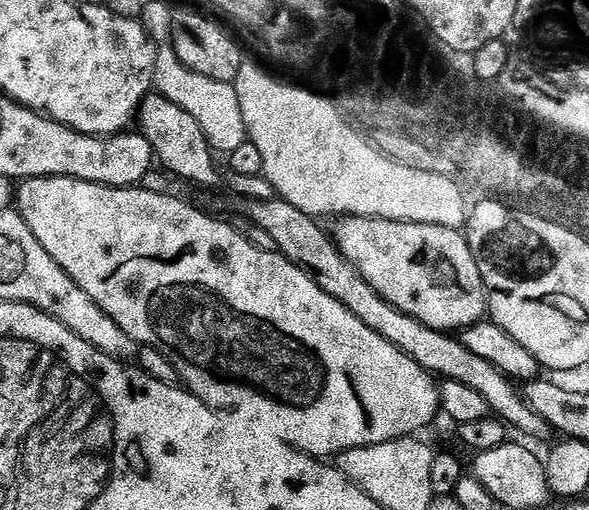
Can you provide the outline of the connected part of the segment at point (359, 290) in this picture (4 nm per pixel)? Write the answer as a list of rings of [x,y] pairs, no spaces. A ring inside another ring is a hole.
[[[279,197],[254,200],[247,206],[247,218],[273,239],[276,250],[285,255],[294,266],[301,267],[314,281],[314,285],[318,285],[318,289],[330,293],[334,301],[350,309],[350,313],[354,313],[354,317],[358,317],[362,325],[374,329],[378,337],[390,341],[390,345],[406,353],[406,357],[413,359],[429,375],[441,380],[458,381],[470,389],[478,389],[478,393],[486,401],[489,412],[503,420],[509,428],[517,427],[524,435],[540,435],[546,431],[542,417],[538,417],[538,413],[534,413],[534,409],[528,407],[528,403],[517,390],[512,391],[514,385],[507,375],[494,365],[490,365],[490,361],[482,361],[482,357],[470,353],[470,349],[466,349],[466,345],[459,338],[430,329],[430,325],[422,325],[422,321],[402,313],[397,307],[387,303],[360,276],[356,266],[340,252],[329,232],[327,235],[316,224],[319,222],[313,216],[302,213],[302,209],[294,209],[294,205]]]

